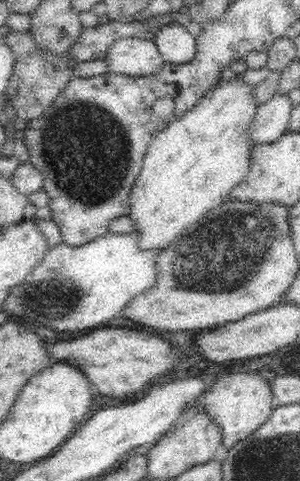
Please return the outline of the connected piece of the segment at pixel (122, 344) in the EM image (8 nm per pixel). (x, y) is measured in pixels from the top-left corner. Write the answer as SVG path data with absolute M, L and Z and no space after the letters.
M121 328L95 330L81 338L53 342L45 350L51 364L66 364L79 370L87 384L95 386L95 390L107 398L121 398L143 390L153 380L159 380L153 376L167 372L175 362L173 352L163 340Z

